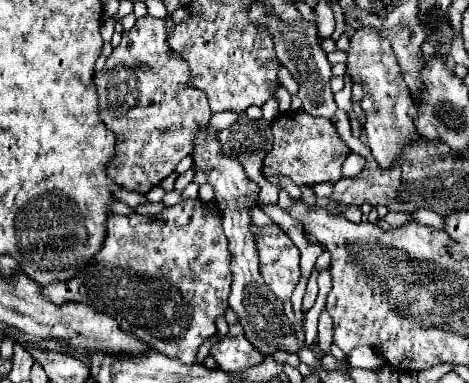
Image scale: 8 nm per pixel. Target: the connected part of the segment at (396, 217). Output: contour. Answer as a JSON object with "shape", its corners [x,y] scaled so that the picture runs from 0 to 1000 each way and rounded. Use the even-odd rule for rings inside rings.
{"shape":[[[829,554],[821,564],[821,580],[829,590],[855,590],[855,585],[868,585],[881,574],[881,559],[876,554]]]}

